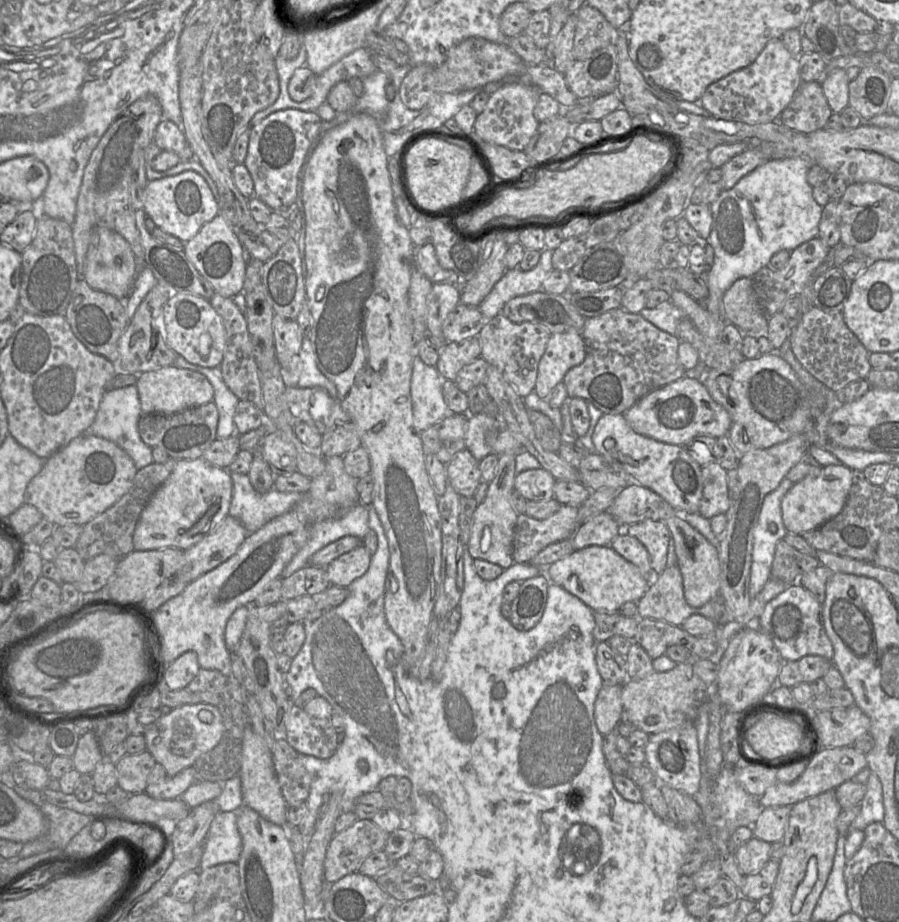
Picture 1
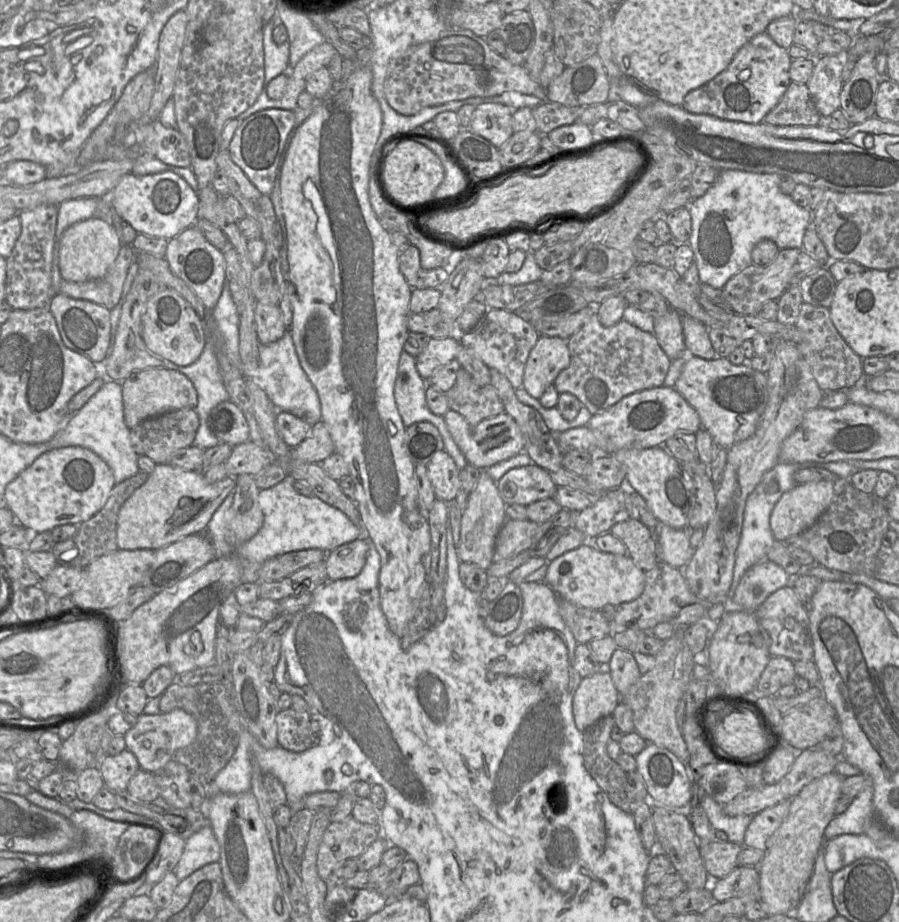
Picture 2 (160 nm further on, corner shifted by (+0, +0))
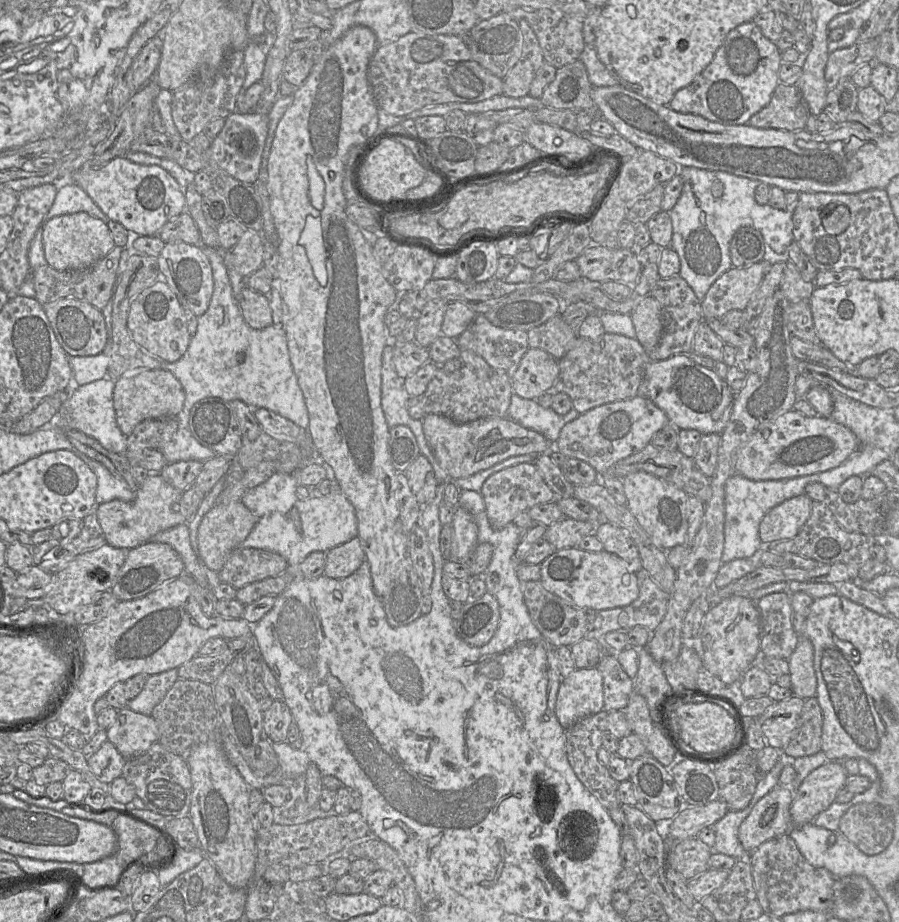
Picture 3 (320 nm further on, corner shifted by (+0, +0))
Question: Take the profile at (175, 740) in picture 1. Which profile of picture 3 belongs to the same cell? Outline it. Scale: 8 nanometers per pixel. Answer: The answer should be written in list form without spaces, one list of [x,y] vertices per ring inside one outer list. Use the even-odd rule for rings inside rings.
[[[128,707],[117,713],[116,721],[107,729],[107,737],[126,759],[145,753],[158,742],[158,725],[151,715],[137,713]]]

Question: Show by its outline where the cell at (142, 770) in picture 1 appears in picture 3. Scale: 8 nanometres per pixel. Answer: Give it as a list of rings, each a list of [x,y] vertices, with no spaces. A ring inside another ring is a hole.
[[[106,741],[93,755],[87,756],[92,772],[100,781],[107,784],[122,776],[126,760],[110,741]]]

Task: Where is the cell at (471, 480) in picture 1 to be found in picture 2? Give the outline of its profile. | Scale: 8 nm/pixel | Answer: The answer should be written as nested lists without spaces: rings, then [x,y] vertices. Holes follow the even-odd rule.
[[[445,451],[437,452],[426,465],[428,478],[436,499],[450,502],[461,491],[460,469],[452,457]]]

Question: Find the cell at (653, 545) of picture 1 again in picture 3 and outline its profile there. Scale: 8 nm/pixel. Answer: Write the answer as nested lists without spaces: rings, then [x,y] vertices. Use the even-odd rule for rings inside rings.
[[[602,520],[594,535],[603,544],[603,551],[620,557],[627,563],[630,571],[637,573],[643,569],[638,548],[626,530]]]

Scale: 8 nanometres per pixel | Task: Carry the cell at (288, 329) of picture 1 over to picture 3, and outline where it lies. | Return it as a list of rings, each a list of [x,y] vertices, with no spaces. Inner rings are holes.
[[[246,286],[237,296],[236,302],[244,321],[251,328],[264,329],[273,325],[268,296]]]

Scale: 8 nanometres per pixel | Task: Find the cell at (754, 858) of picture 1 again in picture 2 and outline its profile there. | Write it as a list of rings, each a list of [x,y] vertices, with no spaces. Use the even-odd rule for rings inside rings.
[[[729,841],[700,844],[700,854],[708,876],[717,880],[730,874],[738,867],[738,855],[742,844]]]

